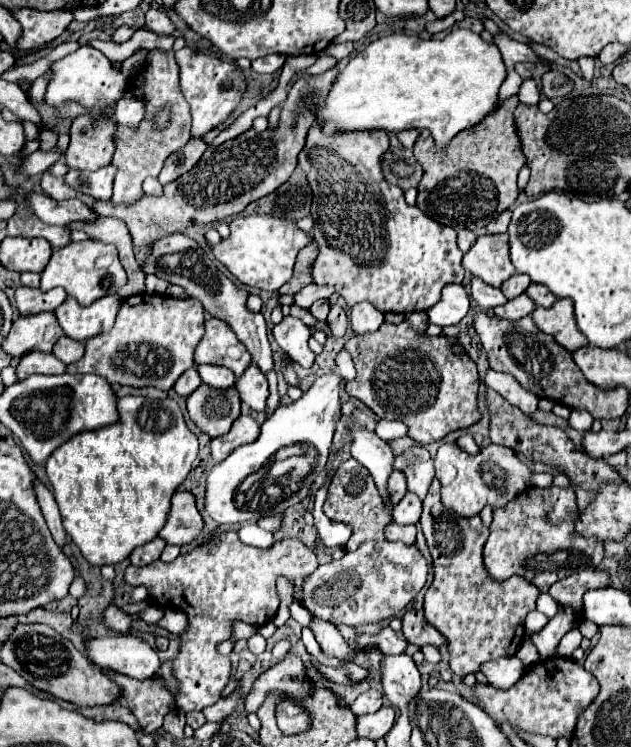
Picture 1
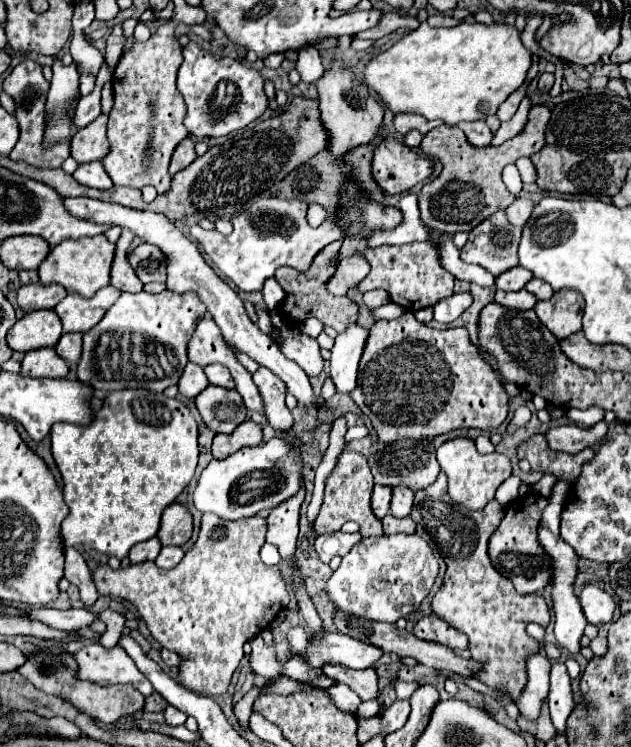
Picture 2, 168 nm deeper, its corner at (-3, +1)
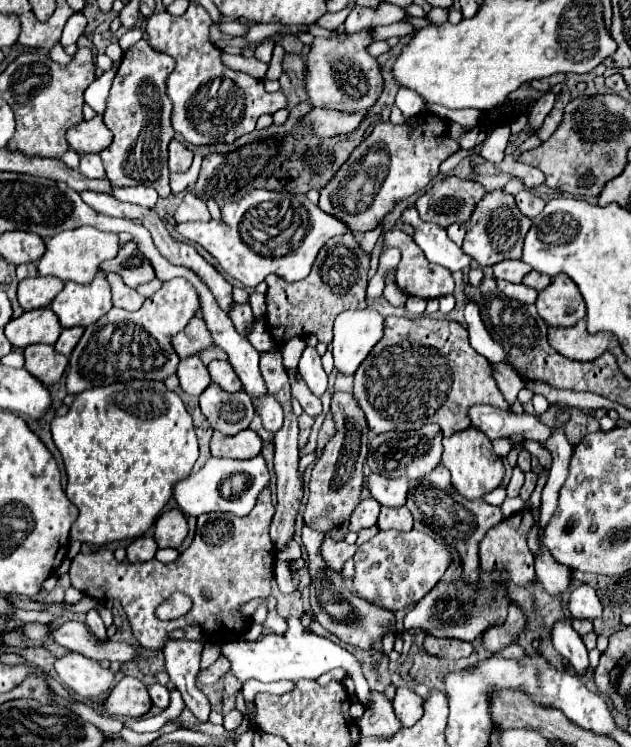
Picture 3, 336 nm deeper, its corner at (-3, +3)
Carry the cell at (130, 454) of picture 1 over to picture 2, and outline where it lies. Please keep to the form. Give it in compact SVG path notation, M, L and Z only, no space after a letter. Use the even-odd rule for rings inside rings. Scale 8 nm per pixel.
M146 389L112 391L90 425L56 423L50 439L52 455L64 481L64 503L70 509L60 531L64 545L88 545L118 559L124 559L136 543L158 533L162 511L184 491L198 463L198 427L186 405Z

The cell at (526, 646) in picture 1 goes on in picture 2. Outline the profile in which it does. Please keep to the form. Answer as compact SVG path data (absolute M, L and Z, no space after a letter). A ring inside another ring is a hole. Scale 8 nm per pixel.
M534 653L534 657L526 661L526 673L528 673L528 683L516 703L518 703L520 713L528 721L536 721L548 697L550 659L544 653Z

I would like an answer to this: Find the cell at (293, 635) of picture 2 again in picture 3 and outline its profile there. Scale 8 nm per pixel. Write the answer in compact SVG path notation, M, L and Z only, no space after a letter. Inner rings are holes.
M272 609L268 613L268 617L266 617L266 621L262 625L264 625L264 629L274 631L274 633L284 633L286 631L286 621L276 613L276 609Z

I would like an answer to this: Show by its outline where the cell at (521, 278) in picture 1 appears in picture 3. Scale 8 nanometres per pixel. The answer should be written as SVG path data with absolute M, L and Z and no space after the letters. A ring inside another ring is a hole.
M500 261L494 267L494 277L504 279L510 283L520 283L526 273L530 273L530 267L524 261Z

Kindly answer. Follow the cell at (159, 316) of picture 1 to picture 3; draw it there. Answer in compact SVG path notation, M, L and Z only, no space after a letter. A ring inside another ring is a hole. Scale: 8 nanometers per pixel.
M170 279L144 301L134 313L112 307L104 319L86 327L78 345L74 347L68 363L66 391L70 395L82 393L90 387L112 385L130 379L160 379L176 373L180 357L172 349L172 337L182 331L194 313L200 309L198 295L186 279Z

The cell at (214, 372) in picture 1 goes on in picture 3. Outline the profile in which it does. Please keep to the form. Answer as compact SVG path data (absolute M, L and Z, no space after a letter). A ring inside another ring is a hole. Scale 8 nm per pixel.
M212 361L208 365L208 371L210 371L210 377L216 385L220 385L224 391L228 393L236 393L242 389L242 383L238 379L238 375L234 373L232 365L228 361Z

